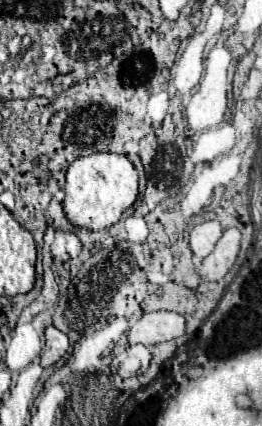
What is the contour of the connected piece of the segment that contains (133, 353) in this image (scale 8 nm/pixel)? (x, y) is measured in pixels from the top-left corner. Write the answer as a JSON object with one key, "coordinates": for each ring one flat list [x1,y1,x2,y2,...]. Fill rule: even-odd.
{"coordinates":[[129,345,123,353,115,355,111,361,111,371,121,377,141,375,149,369,151,353,145,345]]}

